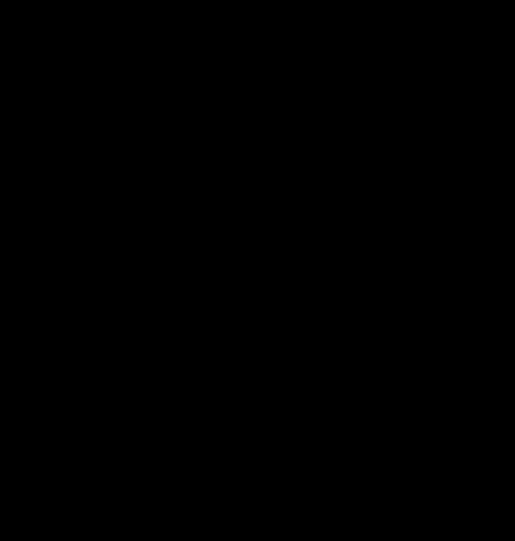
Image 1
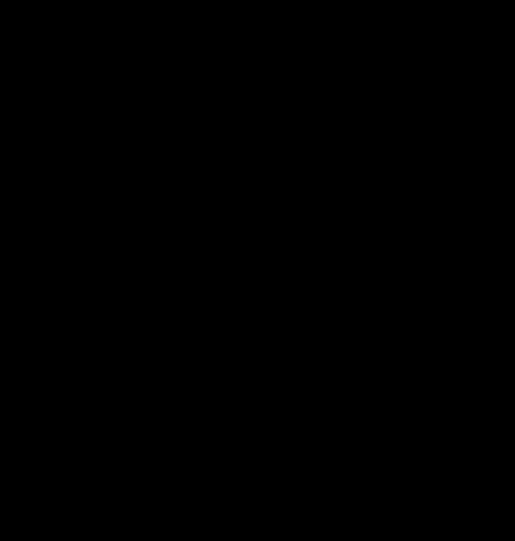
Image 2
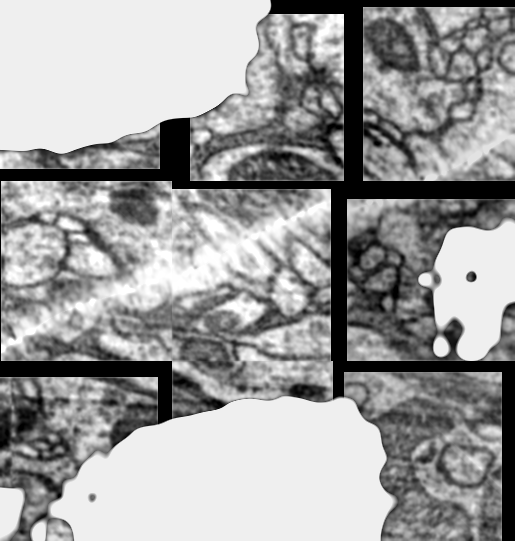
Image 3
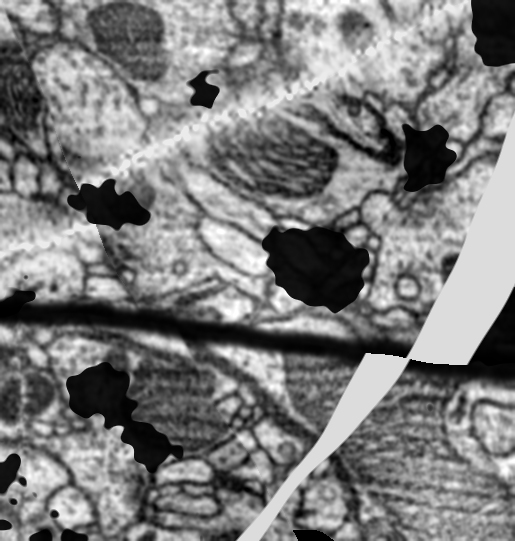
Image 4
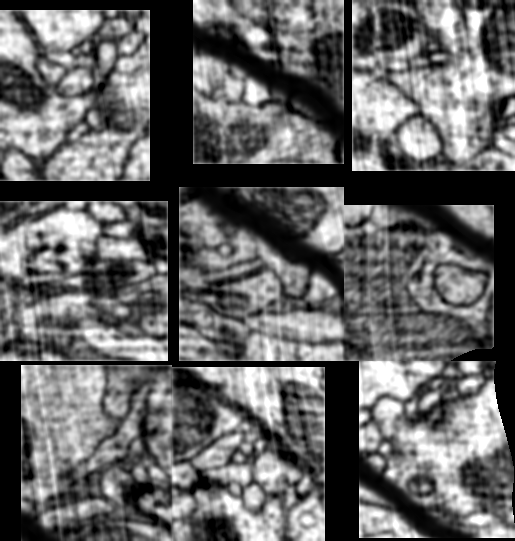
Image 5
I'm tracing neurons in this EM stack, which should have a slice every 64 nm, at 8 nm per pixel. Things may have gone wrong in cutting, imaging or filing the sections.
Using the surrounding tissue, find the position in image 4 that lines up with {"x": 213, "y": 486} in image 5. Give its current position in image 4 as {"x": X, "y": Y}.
{"x": 234, "y": 482}

